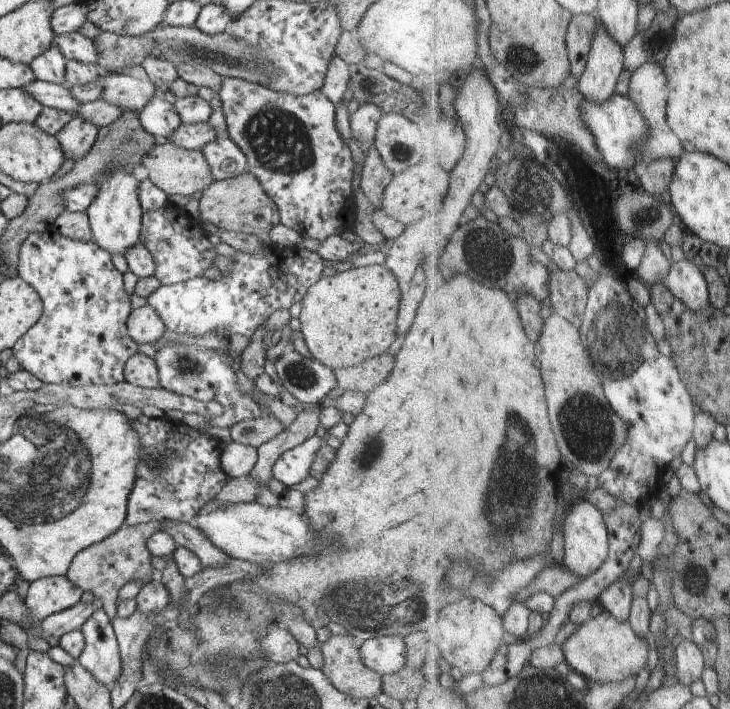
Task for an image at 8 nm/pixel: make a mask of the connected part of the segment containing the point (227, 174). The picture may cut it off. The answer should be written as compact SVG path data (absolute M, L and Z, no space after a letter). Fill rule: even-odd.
M216 138L201 149L214 180L221 181L242 174L247 162L242 150L230 138Z

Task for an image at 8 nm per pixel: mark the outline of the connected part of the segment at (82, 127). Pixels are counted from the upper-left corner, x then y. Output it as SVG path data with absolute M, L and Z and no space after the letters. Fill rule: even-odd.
M73 117L55 136L62 152L72 160L82 158L96 140L100 128L80 117Z

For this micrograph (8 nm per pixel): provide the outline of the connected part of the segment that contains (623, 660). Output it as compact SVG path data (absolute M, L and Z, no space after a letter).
M605 610L588 622L583 622L578 630L562 644L566 652L566 662L575 666L592 682L625 681L637 677L648 669L650 662L650 642L636 630L631 619L619 619L613 612Z

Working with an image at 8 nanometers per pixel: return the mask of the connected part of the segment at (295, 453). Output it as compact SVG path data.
M314 434L293 449L287 450L273 464L271 476L283 482L286 488L304 480L322 443L323 439Z

